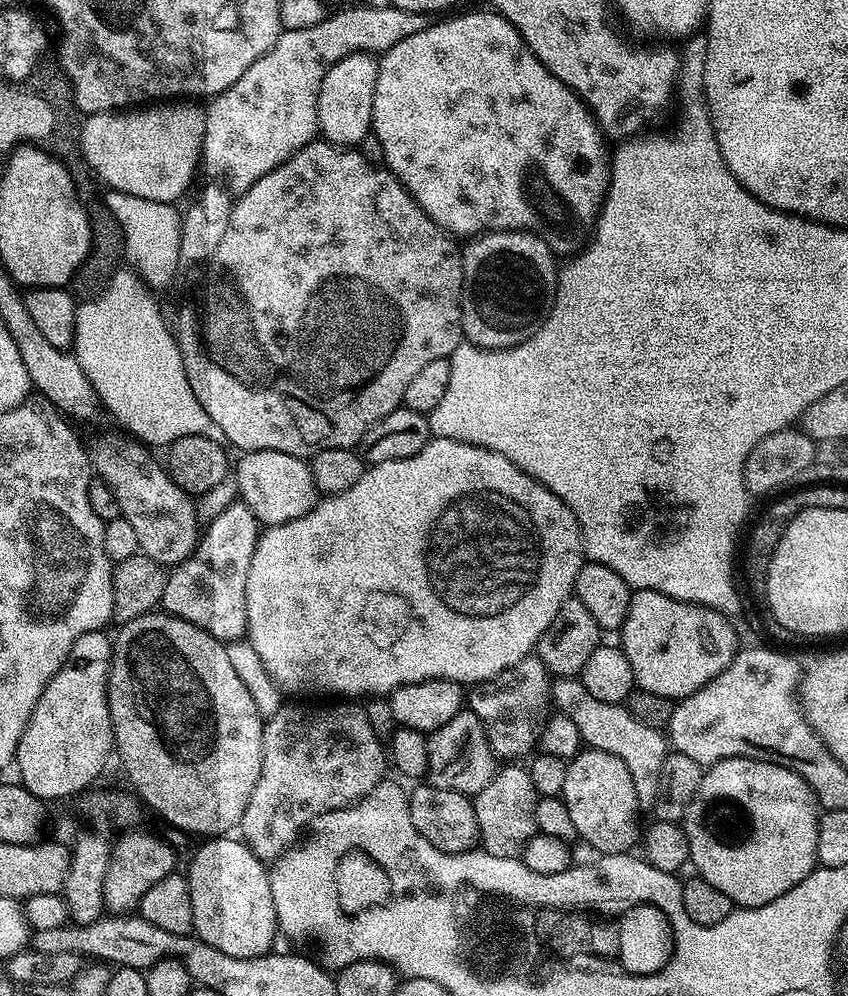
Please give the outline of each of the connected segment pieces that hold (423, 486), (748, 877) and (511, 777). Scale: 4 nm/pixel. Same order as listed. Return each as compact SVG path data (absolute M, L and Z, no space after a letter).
M432 438L422 451L410 458L365 467L362 478L358 478L358 482L354 482L354 486L350 486L350 490L342 490L342 494L324 496L312 507L312 511L302 514L302 518L294 518L294 522L285 524L274 524L261 531L254 550L254 558L250 558L250 574L246 574L246 618L248 619L246 640L247 643L254 646L254 650L258 650L258 658L262 658L262 664L277 688L284 694L293 692L296 695L293 697L296 698L387 697L395 688L401 688L403 684L413 684L423 680L453 680L454 683L461 686L475 686L484 680L494 678L499 672L514 666L522 658L533 655L536 643L540 641L542 634L546 634L550 622L554 622L554 614L558 614L558 610L562 610L562 602L573 599L578 570L584 563L586 563L586 557L584 542L580 538L580 527L570 506L566 506L566 502L562 502L562 498L558 498L558 494L546 490L546 486L542 486L542 482L538 482L534 478L530 478L530 474L518 470L518 466L514 466L514 462L510 462L510 458L502 458L502 454L498 454L494 450L479 448L457 440Z
M726 758L705 771L698 794L694 794L694 802L690 802L684 815L682 827L690 842L688 859L691 867L700 871L697 872L699 879L722 890L733 905L742 908L766 906L766 902L782 898L782 894L798 886L802 878L816 871L821 815L814 790L810 790L798 773L765 760Z
M512 762L507 766L497 767L490 782L486 782L486 786L482 786L482 790L474 798L480 844L483 851L494 854L494 858L519 857L526 842L530 842L530 838L537 835L534 810L538 797L527 767L519 768L520 766L519 763Z

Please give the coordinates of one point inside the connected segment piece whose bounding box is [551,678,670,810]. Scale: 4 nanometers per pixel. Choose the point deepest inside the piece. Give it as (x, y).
(609, 727)

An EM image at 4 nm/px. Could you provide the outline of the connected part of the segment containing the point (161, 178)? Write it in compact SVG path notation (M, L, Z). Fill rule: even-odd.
M160 102L155 106L140 106L135 110L93 112L81 123L80 149L95 179L111 191L125 192L136 198L172 204L192 184L196 167L202 164L204 150L205 109L195 108L192 102Z

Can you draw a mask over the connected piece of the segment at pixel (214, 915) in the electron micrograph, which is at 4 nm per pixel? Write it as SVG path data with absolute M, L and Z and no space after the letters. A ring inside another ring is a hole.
M208 838L192 856L186 875L190 886L190 906L194 906L194 932L203 943L222 950L230 958L258 958L273 951L278 925L274 910L274 894L270 890L272 877L265 861L260 860L248 849L243 839Z

